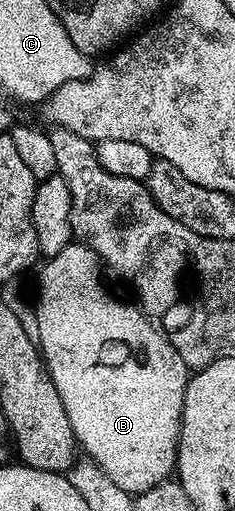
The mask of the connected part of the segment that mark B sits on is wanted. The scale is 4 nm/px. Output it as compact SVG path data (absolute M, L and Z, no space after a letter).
M73 243L62 247L62 251L58 251L58 255L47 258L43 263L44 266L42 266L43 264L39 266L39 269L41 268L40 290L37 291L36 303L34 302L34 310L38 319L38 349L42 354L46 372L62 399L62 407L66 407L66 415L70 419L70 427L76 436L77 446L83 452L85 449L88 452L85 453L87 460L93 461L98 467L102 467L102 471L106 471L106 475L110 475L110 479L114 479L114 483L118 483L118 487L122 487L122 491L133 495L150 491L150 487L169 480L173 476L176 467L176 446L180 443L180 420L182 419L182 407L184 406L184 392L188 386L190 376L188 365L182 363L182 355L178 355L178 351L172 346L171 340L165 334L163 337L148 322L151 320L135 304L132 304L133 306L123 305L122 302L115 301L108 294L108 289L104 286L103 279L100 278L102 262L96 256L94 250L88 248L87 245Z

